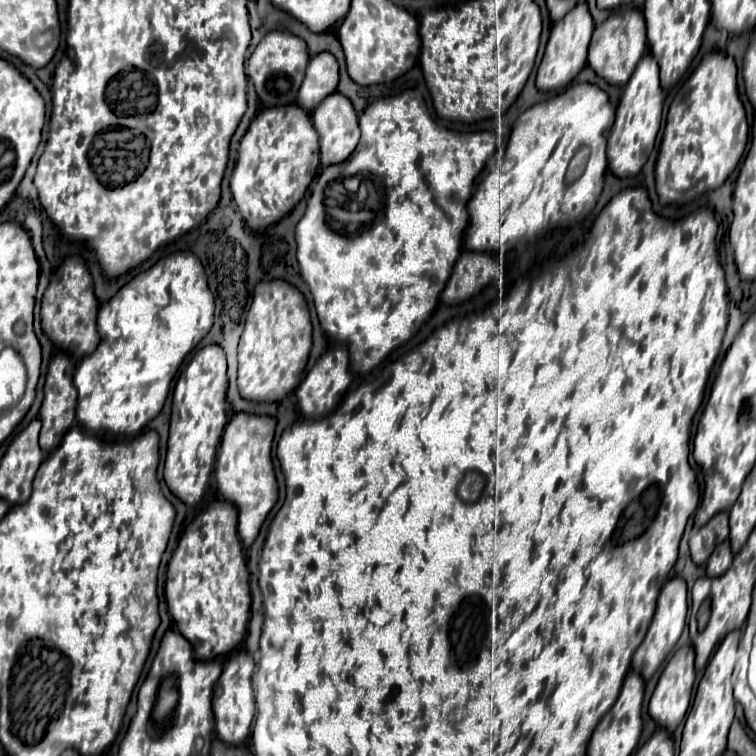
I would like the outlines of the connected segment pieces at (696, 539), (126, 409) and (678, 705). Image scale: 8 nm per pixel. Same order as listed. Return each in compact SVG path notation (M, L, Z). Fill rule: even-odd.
M717 512L697 534L689 540L691 558L695 564L705 564L717 542L723 542L729 536L729 512Z
M175 252L161 258L149 270L137 274L111 300L103 302L97 316L101 342L93 354L81 358L73 382L79 392L77 422L89 430L111 430L125 436L137 436L151 418L155 418L167 398L171 382L183 358L199 344L213 324L215 300L209 292L205 270L193 252Z
M691 644L681 646L671 660L667 662L665 670L659 676L657 688L651 696L649 702L649 714L651 718L673 732L677 724L683 720L689 700L691 700L691 690L695 682L695 650Z

